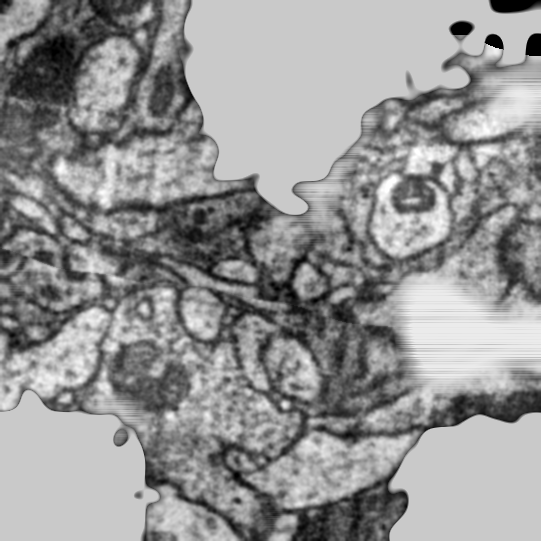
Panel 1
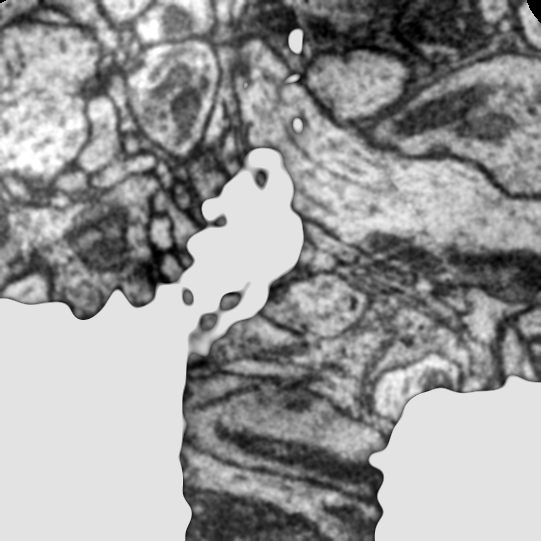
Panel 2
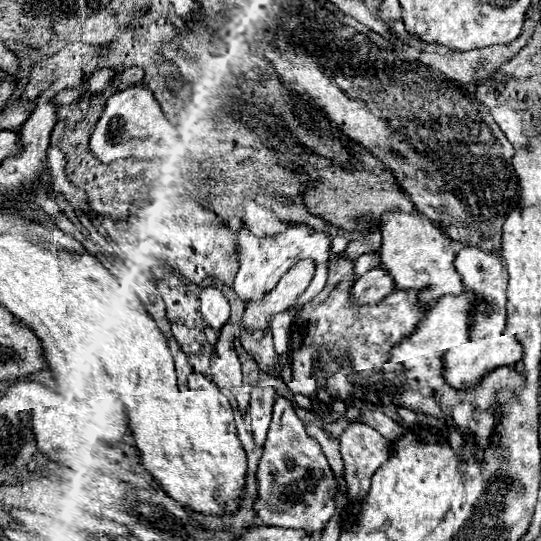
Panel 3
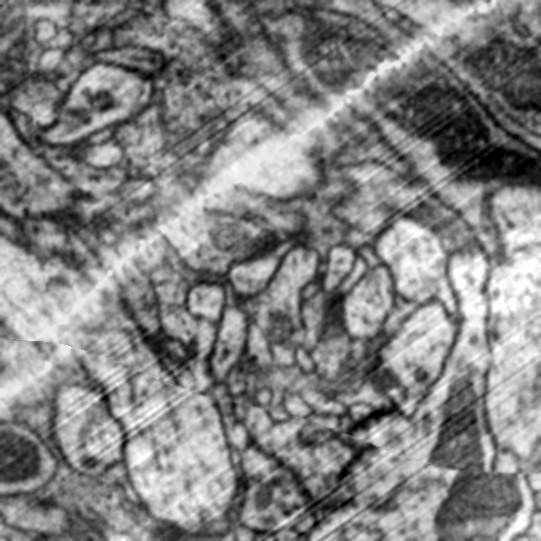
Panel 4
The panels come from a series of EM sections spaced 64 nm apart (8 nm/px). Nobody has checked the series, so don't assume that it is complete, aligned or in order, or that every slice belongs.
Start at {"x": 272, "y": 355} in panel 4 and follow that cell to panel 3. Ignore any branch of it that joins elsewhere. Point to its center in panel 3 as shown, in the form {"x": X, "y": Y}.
{"x": 298, "y": 279}

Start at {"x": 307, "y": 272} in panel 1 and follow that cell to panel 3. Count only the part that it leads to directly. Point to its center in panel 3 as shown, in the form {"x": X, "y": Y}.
{"x": 262, "y": 267}

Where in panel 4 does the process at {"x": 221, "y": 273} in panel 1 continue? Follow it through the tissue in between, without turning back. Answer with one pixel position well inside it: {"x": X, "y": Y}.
{"x": 204, "y": 300}

